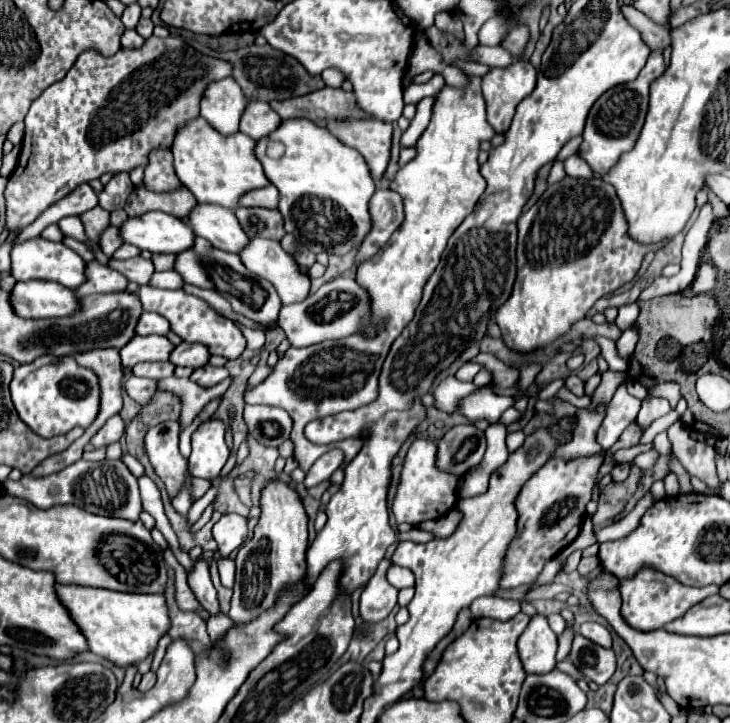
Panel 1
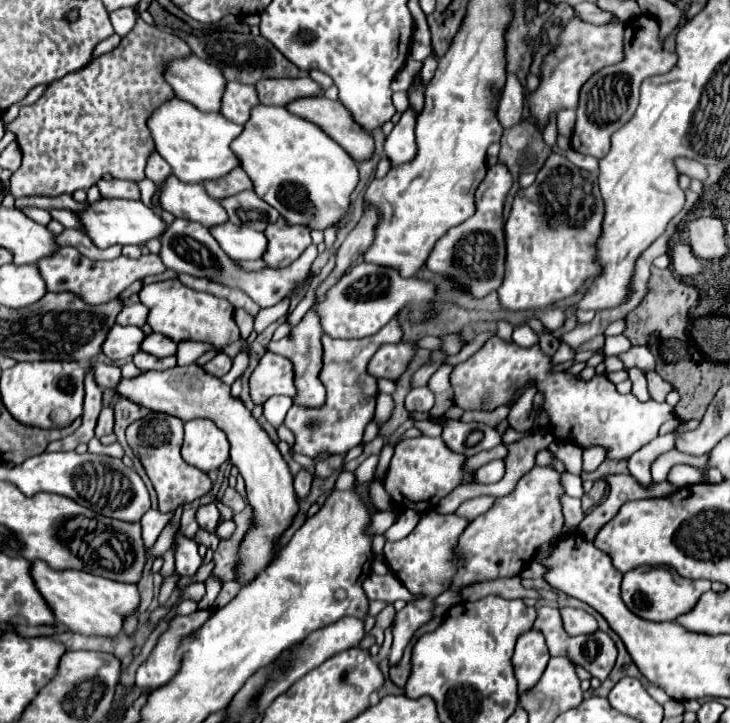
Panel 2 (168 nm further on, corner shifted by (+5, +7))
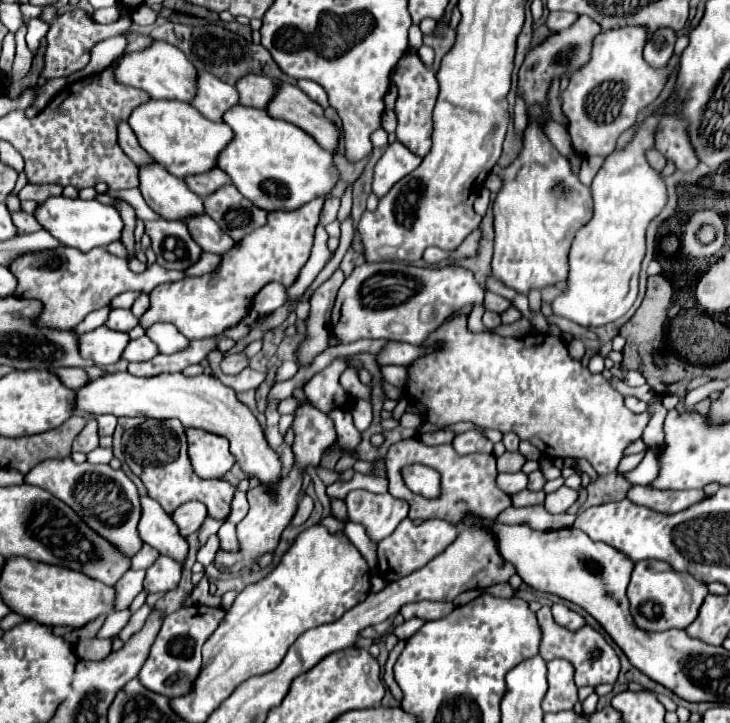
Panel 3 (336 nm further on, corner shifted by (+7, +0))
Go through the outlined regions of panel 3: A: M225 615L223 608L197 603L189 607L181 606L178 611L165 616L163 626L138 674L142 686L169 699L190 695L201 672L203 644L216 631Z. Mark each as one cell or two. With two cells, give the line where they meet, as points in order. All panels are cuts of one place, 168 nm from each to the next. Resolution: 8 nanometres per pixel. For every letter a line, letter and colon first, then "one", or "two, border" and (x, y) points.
A: one

